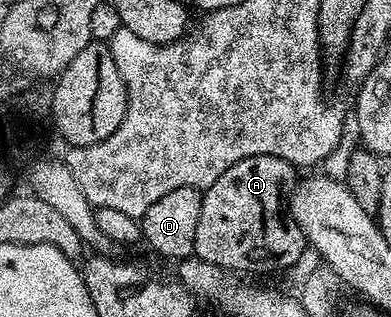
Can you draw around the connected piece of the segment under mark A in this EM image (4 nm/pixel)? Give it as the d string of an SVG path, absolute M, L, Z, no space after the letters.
M252 156L235 162L235 166L215 178L212 186L201 192L201 209L195 230L193 256L203 262L211 262L211 266L224 268L230 274L281 272L284 268L299 263L301 255L307 252L307 241L303 230L289 215L283 196L281 200L281 188L288 189L298 179L297 172L298 169L290 160L274 156Z

